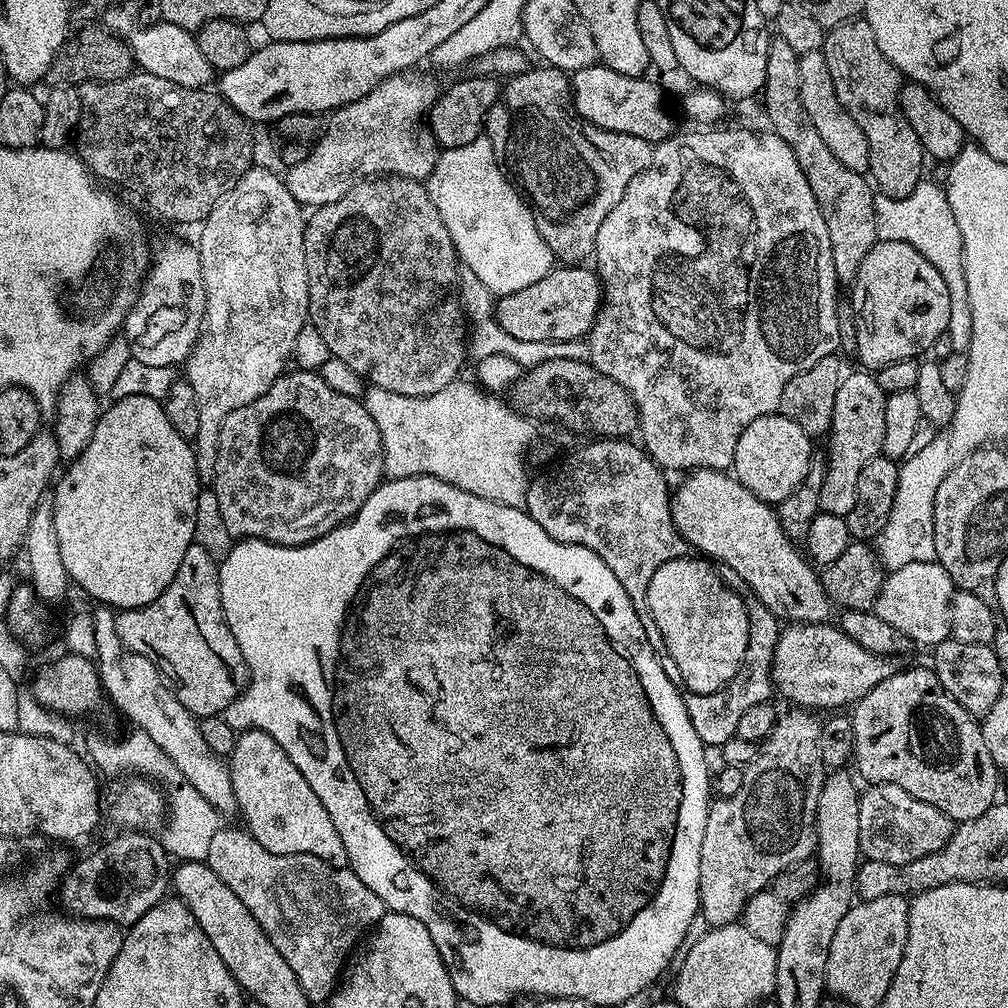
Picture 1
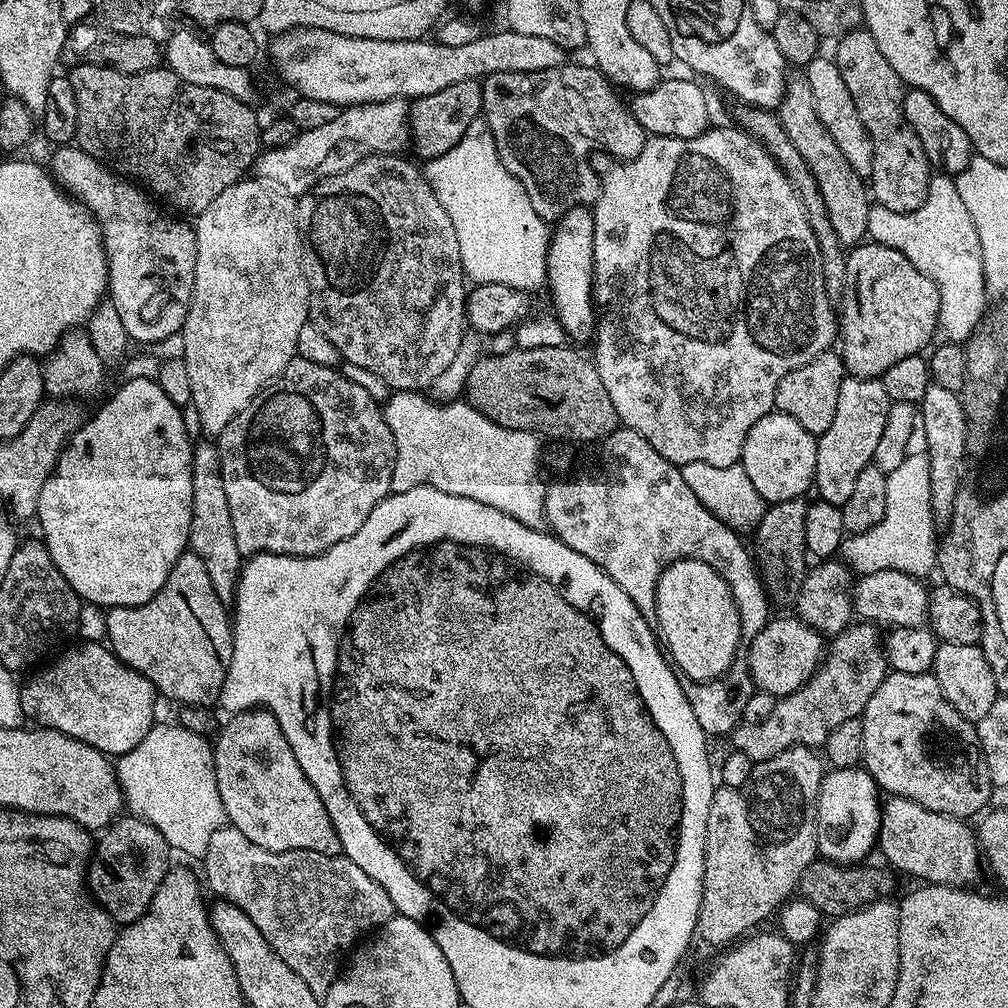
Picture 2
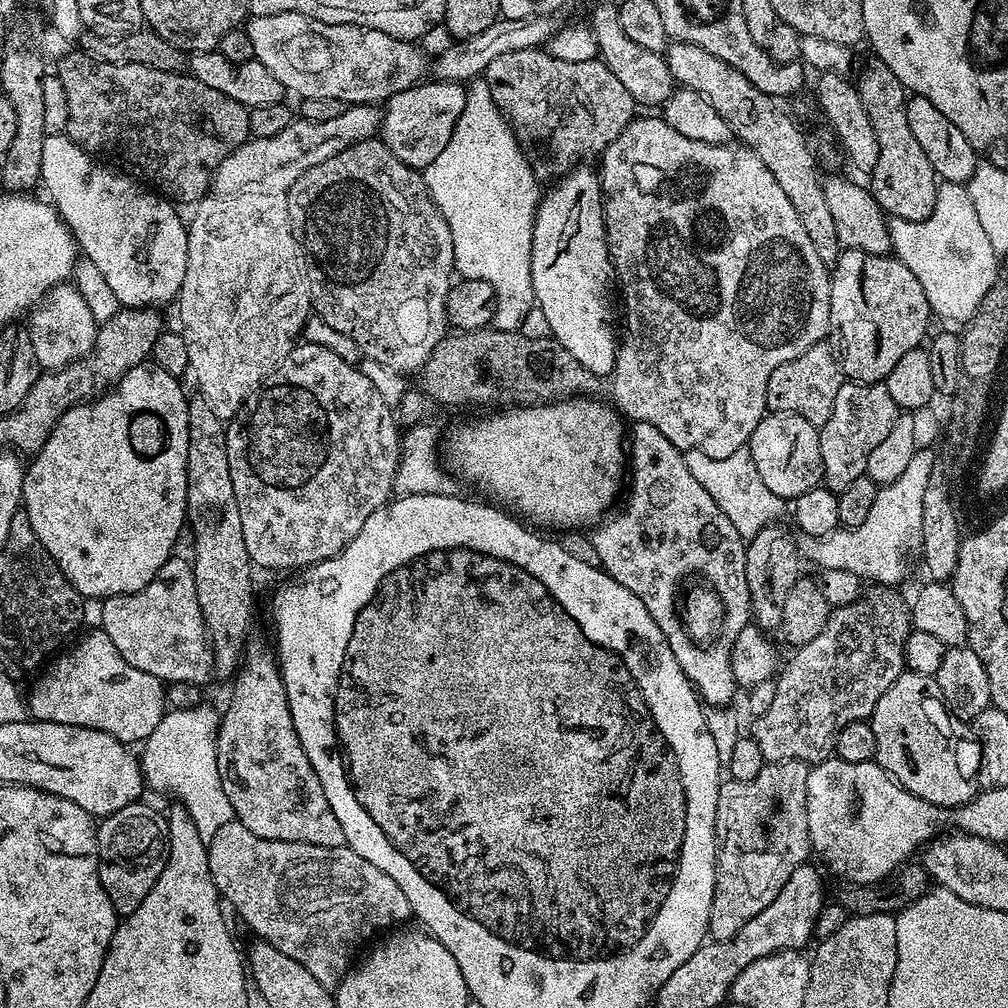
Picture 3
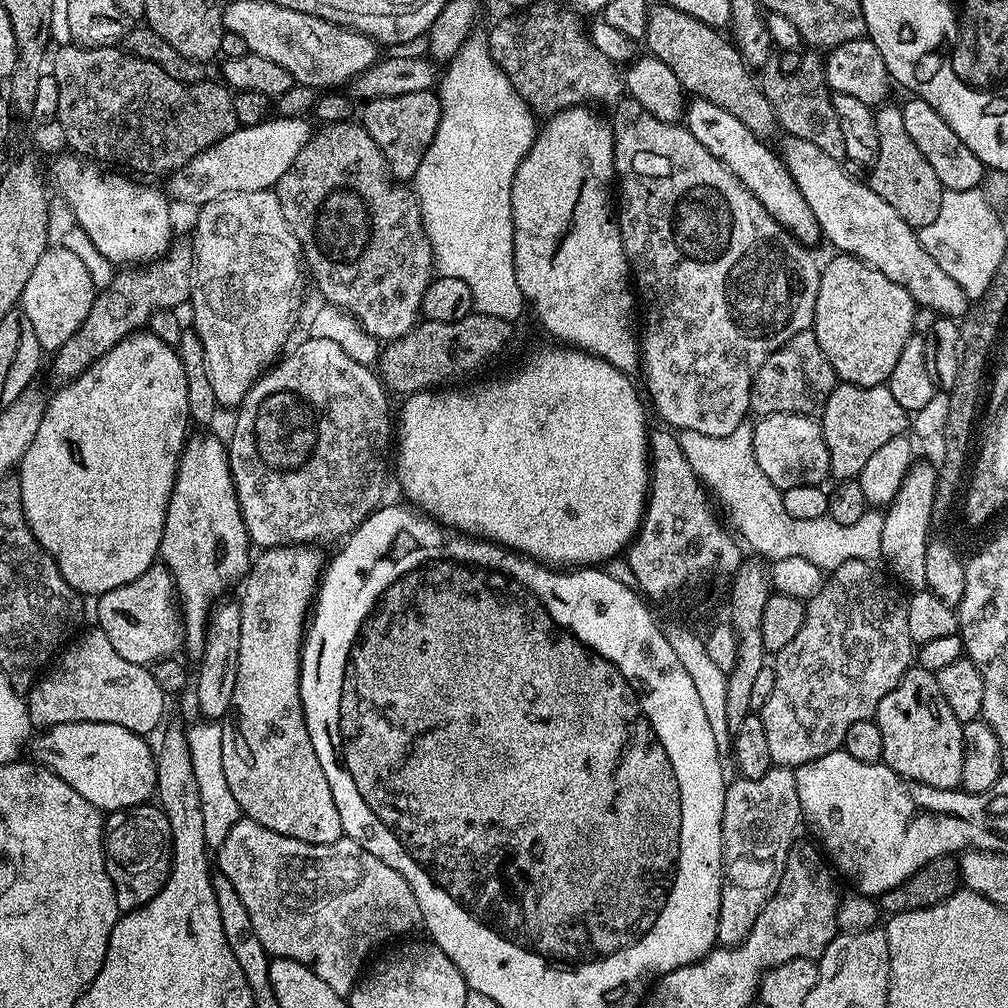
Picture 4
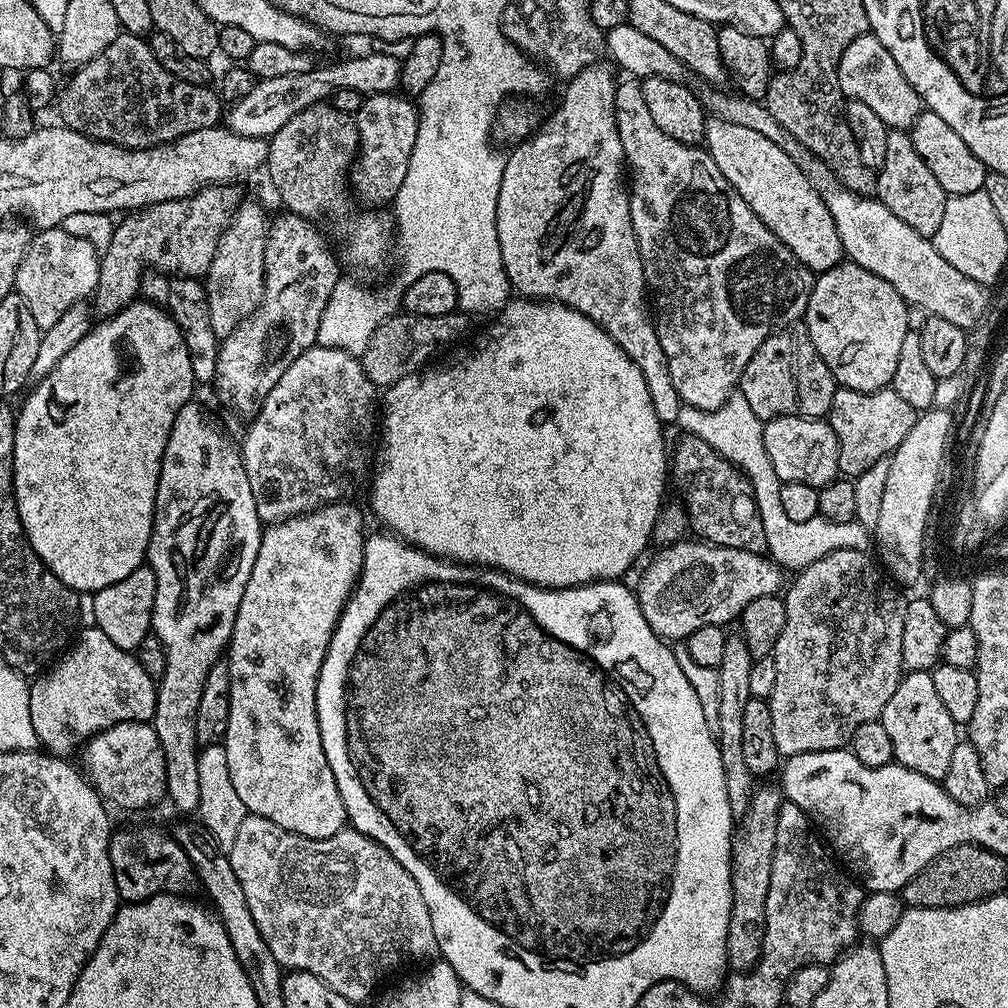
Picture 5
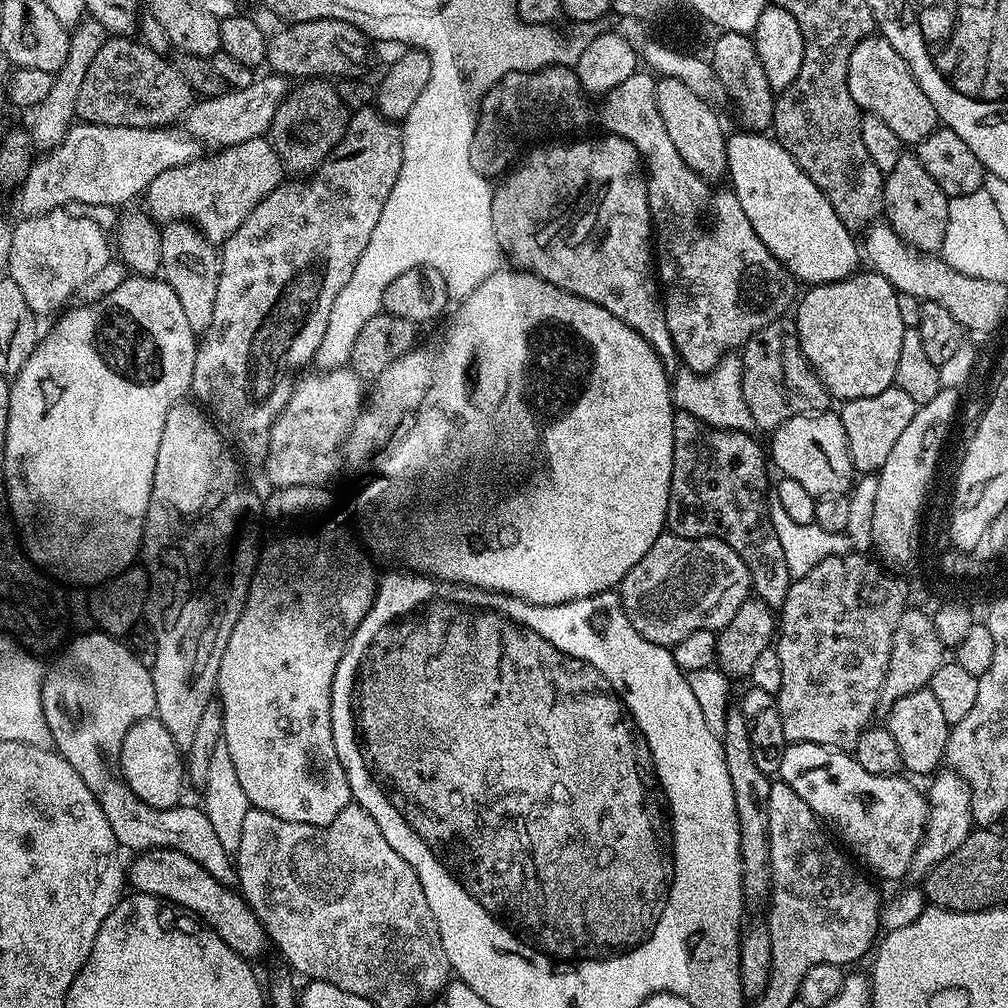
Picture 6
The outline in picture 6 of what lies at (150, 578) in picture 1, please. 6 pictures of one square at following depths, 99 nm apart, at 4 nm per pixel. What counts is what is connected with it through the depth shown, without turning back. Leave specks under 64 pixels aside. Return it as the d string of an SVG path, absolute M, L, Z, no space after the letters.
M129 275L116 290L110 290L110 294L77 305L77 308L69 307L59 317L61 320L45 336L43 333L37 339L36 349L30 358L26 358L26 366L22 366L22 370L11 381L10 418L6 422L6 450L2 453L2 483L8 491L8 506L19 539L32 563L47 570L53 577L65 576L76 584L96 584L99 580L111 581L133 567L141 555L146 510L150 506L150 490L154 486L154 462L158 458L158 446L162 443L162 426L166 426L166 414L170 414L170 406L179 404L189 395L198 333L190 330L190 322L186 322L186 314L178 302L178 294L174 294L167 280L155 275Z

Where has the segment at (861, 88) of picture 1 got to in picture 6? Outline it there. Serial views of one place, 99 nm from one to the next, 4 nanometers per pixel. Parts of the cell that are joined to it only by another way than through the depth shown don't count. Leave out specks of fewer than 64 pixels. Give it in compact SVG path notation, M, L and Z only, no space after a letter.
M901 154L894 170L884 178L884 211L886 223L917 252L936 254L943 249L948 221L950 197L939 188L938 182L926 174L922 162L914 154Z

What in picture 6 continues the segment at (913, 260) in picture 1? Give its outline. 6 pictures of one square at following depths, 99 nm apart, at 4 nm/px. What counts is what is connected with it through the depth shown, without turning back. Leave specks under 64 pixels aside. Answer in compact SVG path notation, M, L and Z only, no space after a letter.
M857 270L851 276L829 284L814 284L799 297L795 305L794 323L802 354L818 374L829 397L843 402L854 398L874 398L882 390L893 387L898 370L898 353L902 350L905 326L898 311L896 287L875 270Z

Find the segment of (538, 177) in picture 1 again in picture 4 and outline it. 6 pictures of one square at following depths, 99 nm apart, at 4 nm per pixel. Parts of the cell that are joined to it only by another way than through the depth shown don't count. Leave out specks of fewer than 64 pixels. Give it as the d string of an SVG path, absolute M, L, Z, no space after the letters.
M535 4L519 14L508 14L512 16L498 21L493 26L492 33L487 33L486 36L494 62L499 64L506 78L510 78L514 90L540 118L557 116L568 108L600 106L596 104L615 105L622 96L622 76L619 71L616 73L618 64L606 58L606 55L591 43L585 25L580 25L571 11L555 12L544 4Z

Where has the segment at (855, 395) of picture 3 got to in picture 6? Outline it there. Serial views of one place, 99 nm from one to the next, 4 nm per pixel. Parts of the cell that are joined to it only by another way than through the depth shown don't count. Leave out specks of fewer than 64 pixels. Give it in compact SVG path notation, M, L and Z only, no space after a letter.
M893 386L882 390L882 394L874 394L874 398L846 400L839 407L838 415L842 422L842 430L846 430L846 442L853 469L860 474L876 474L886 462L897 439L914 418L918 406L914 398L908 397L901 388Z

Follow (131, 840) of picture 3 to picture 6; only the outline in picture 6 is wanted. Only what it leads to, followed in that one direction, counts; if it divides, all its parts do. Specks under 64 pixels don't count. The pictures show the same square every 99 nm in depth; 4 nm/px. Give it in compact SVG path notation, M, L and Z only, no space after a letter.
M154 848L139 853L135 859L136 861L132 865L129 863L126 868L127 883L133 884L131 887L135 891L157 896L178 908L183 908L189 914L195 914L239 956L260 956L264 952L264 947L269 947L270 941L264 934L263 926L239 891L206 874L206 870L202 870L202 866L194 862L194 858L173 848Z

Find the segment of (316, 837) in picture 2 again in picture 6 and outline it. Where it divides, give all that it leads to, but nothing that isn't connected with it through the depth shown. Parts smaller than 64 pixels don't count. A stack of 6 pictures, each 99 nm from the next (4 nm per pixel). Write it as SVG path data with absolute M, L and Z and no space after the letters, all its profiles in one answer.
M318 484L286 486L275 489L271 493L273 496L263 505L263 515L265 517L268 515L268 541L265 544L263 541L244 609L234 630L230 630L230 642L226 642L226 650L222 654L222 662L218 666L218 678L216 679L216 692L224 711L222 743L226 746L226 750L230 750L230 762L234 762L234 774L238 774L238 783L246 793L249 805L263 812L274 814L286 822L302 822L319 828L334 822L334 818L342 814L344 807L353 803L350 782L346 782L346 770L342 770L342 762L338 762L338 750L334 750L334 736L330 722L330 698L332 697L334 670L338 670L338 662L346 650L349 638L374 602L378 583L377 573L372 573L372 564L364 557L365 549L359 543L356 545L352 541L351 534L344 529L343 522L336 517L336 504L332 501L328 490L327 487Z

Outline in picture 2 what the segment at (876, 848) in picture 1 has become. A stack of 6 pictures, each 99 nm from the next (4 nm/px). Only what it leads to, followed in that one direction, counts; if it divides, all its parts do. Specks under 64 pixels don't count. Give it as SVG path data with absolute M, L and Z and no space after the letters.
M888 796L880 810L878 852L897 873L917 876L928 886L967 889L982 872L982 853L973 825L958 816L938 814L901 796Z

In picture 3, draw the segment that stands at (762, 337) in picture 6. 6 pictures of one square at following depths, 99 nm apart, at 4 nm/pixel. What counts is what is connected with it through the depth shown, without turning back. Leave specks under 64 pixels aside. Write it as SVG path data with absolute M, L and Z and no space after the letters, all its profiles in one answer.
M821 342L810 346L808 350L798 354L798 358L790 358L790 362L782 362L774 374L770 374L770 382L766 382L766 402L768 412L785 412L798 414L798 418L806 418L815 428L821 428L830 418L834 410L834 397L846 383L844 371L840 368L837 353Z

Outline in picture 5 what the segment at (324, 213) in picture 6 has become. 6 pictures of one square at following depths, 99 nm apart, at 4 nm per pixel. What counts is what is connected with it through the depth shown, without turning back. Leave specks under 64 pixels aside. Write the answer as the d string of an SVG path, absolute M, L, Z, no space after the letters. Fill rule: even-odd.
M383 92L366 96L360 109L355 112L360 150L350 169L350 188L357 197L360 196L365 205L384 206L387 202L395 201L398 190L406 179L406 170L410 166L410 154L414 150L414 140L418 138L418 122L420 121L419 107L407 95L396 92ZM283 214L271 221L266 247L264 250L264 296L260 300L255 310L241 321L240 325L234 331L223 337L220 345L220 353L218 354L218 364L216 366L216 379L214 388L220 391L220 396L233 408L236 412L241 412L245 418L251 418L262 406L262 402L266 398L266 394L270 394L270 390L274 390L274 386L278 386L278 378L282 378L282 374L286 374L286 370L290 366L290 362L294 362L294 358L298 358L301 354L316 344L316 335L318 334L318 322L322 322L322 310L326 310L326 302L330 298L330 294L334 290L334 286L342 279L342 265L338 259L337 253L328 249L328 244L324 241L324 236L319 232L321 229L317 227L311 220L304 220L301 216L291 214Z

